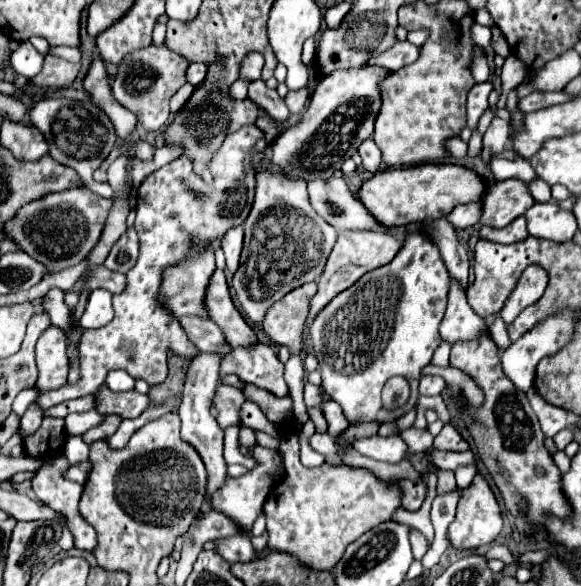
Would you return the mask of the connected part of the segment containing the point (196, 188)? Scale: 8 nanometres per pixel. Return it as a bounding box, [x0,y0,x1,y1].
[37,126,265,408]

